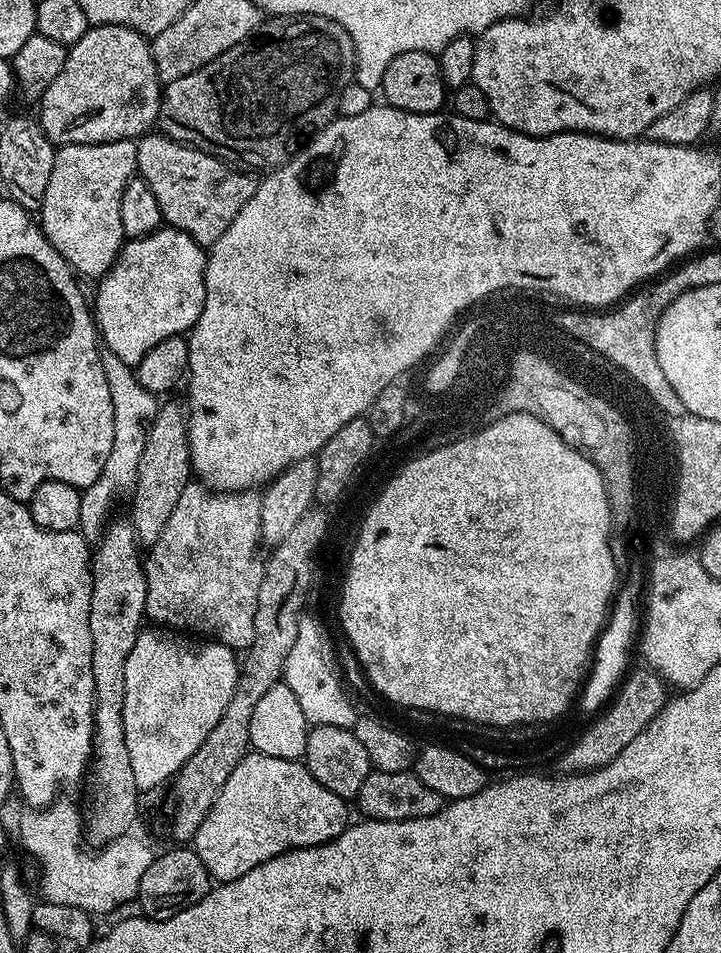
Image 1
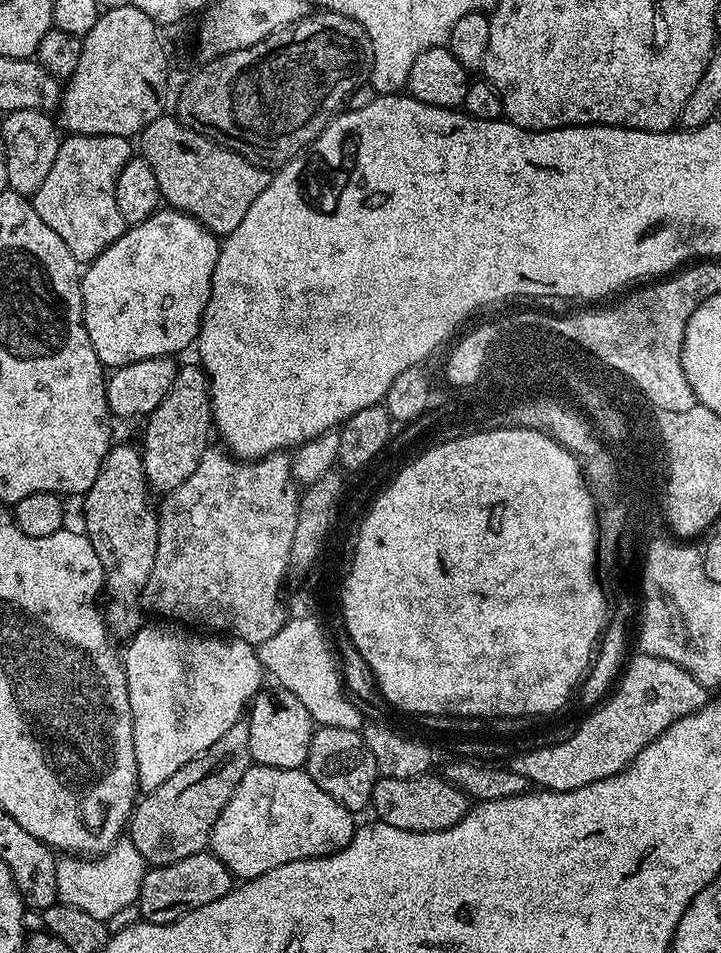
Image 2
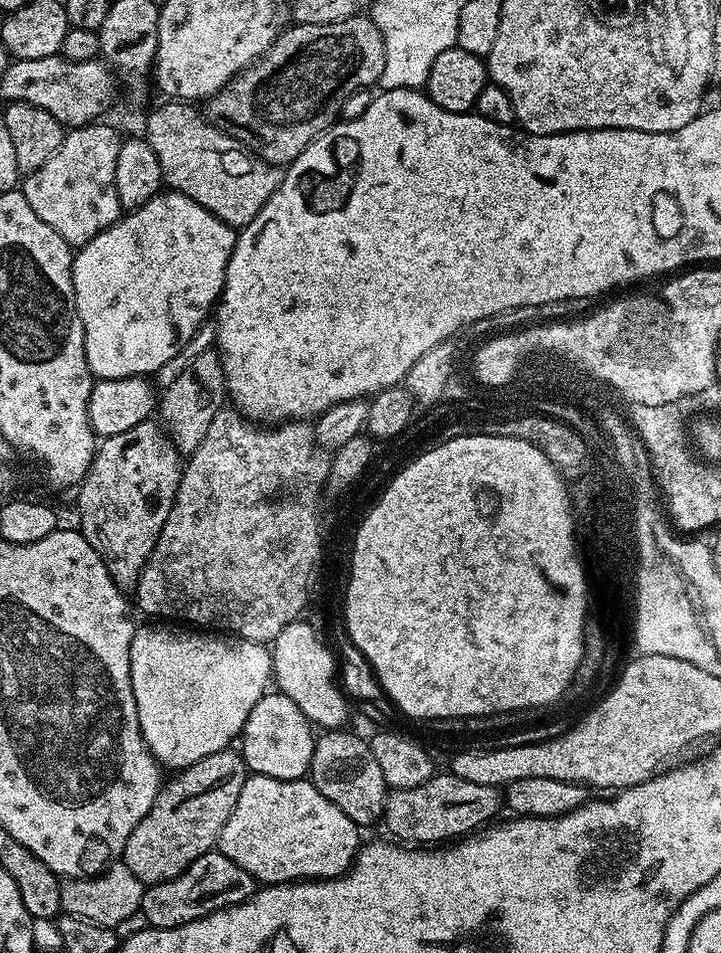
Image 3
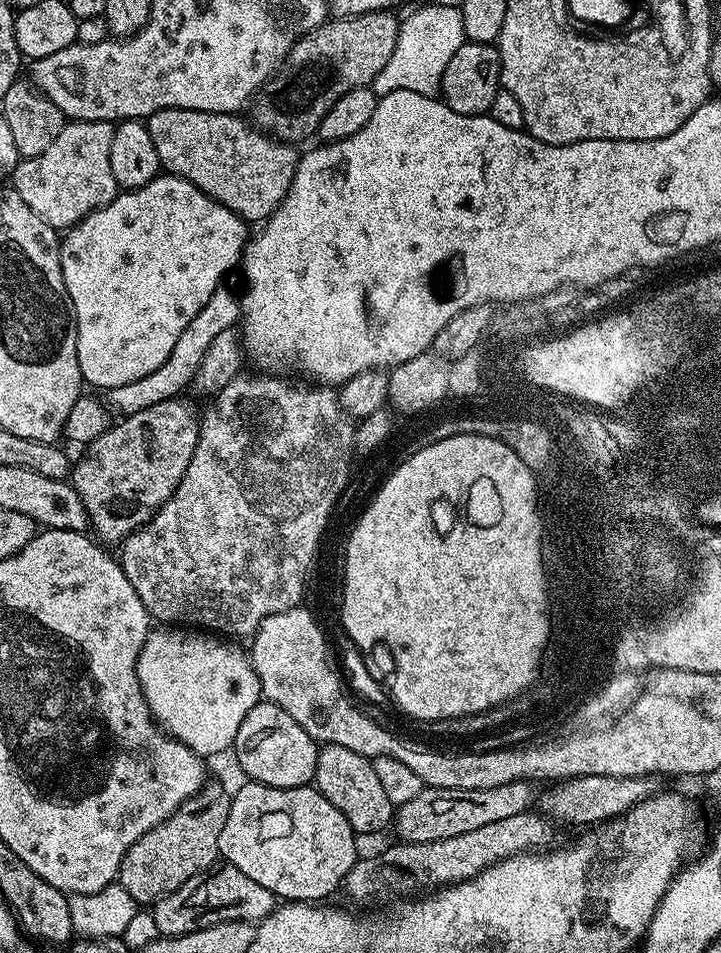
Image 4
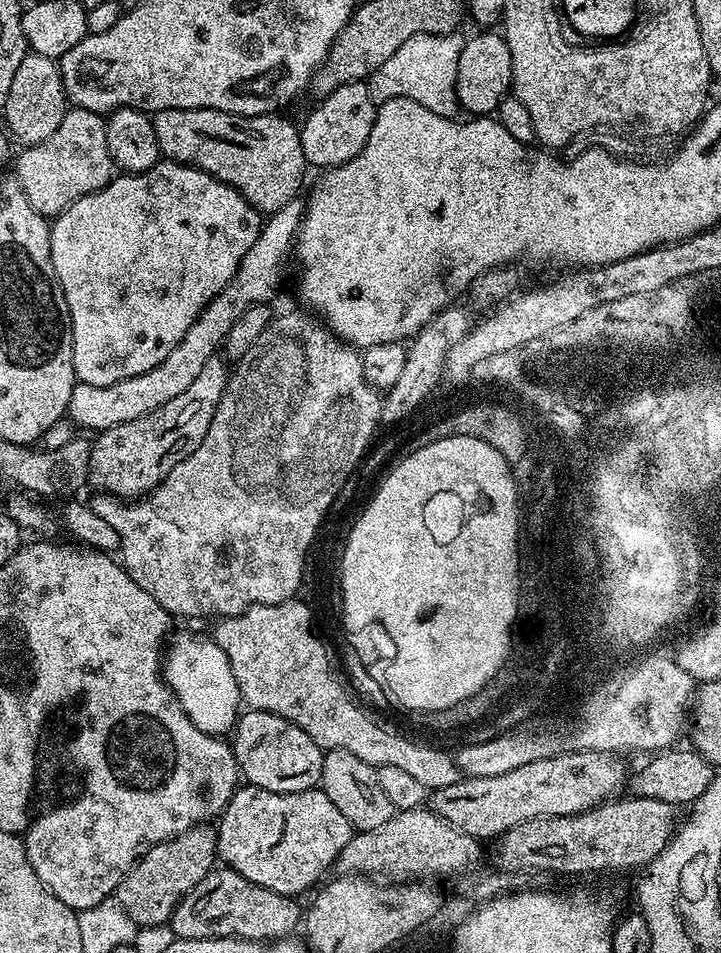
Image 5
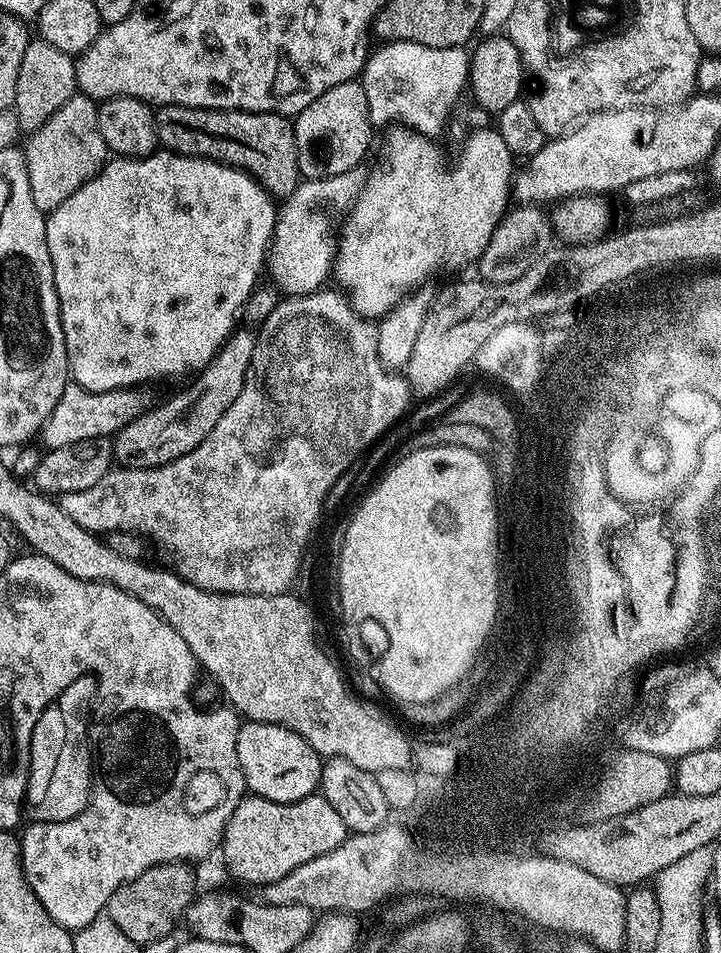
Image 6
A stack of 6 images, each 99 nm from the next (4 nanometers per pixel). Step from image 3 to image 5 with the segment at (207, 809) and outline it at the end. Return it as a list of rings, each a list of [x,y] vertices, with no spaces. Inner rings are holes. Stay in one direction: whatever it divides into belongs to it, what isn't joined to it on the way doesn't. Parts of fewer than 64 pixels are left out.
[[[211,823],[197,824],[174,838],[155,844],[148,853],[133,864],[131,870],[122,878],[114,893],[114,899],[130,914],[132,921],[141,928],[158,926],[171,921],[178,902],[217,863],[216,828]]]

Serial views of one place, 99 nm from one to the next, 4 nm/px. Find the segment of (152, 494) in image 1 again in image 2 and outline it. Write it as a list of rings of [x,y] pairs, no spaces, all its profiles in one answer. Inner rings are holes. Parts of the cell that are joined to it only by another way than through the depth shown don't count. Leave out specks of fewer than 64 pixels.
[[[192,362],[185,366],[177,367],[174,386],[170,386],[170,394],[158,402],[158,406],[146,417],[144,428],[144,444],[142,455],[144,458],[144,473],[148,479],[149,489],[153,493],[167,494],[173,492],[190,474],[194,474],[198,462],[202,462],[202,454],[210,447],[210,440],[214,432],[212,422],[212,395],[208,392],[208,374],[200,367],[199,363]]]

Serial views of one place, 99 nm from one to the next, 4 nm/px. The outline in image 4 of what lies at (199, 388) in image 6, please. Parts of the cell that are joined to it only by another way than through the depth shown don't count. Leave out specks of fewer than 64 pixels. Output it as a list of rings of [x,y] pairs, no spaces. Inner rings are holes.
[[[188,398],[158,402],[158,406],[124,416],[121,424],[113,423],[87,444],[84,457],[71,465],[71,486],[86,506],[91,531],[105,545],[119,545],[130,533],[143,528],[182,482],[200,441],[201,421],[198,408],[196,412],[184,399]]]

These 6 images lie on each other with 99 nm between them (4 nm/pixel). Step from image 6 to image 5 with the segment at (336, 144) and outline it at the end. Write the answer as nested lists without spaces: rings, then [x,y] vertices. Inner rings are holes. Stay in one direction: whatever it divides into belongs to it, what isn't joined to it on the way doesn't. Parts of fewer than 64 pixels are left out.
[[[352,81],[343,84],[323,97],[319,104],[300,126],[300,141],[302,142],[305,161],[312,167],[327,170],[345,164],[361,152],[362,146],[369,140],[376,117],[377,103],[368,88],[367,81]]]

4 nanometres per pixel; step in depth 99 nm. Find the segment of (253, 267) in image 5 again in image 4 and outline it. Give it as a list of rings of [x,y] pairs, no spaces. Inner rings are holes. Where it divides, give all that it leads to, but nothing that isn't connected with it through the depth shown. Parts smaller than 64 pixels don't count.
[[[227,286],[216,288],[206,301],[206,306],[202,306],[202,310],[198,310],[198,314],[190,318],[190,326],[182,330],[182,338],[174,342],[170,358],[166,358],[166,362],[162,362],[162,366],[158,366],[154,374],[146,374],[146,378],[138,378],[138,382],[126,382],[126,386],[107,389],[107,403],[113,409],[116,407],[120,414],[129,416],[138,410],[146,410],[146,406],[158,406],[158,402],[175,400],[181,394],[187,393],[194,374],[198,374],[198,366],[202,366],[202,358],[206,358],[206,350],[214,343],[216,335],[236,328],[241,320],[240,296],[232,293]]]

